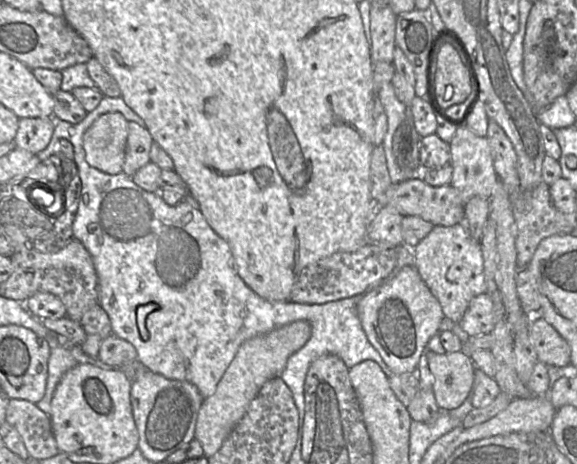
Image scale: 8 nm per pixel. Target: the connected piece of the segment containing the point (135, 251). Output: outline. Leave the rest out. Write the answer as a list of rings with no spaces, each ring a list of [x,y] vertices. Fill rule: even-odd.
[[[104,96],[99,105],[91,112],[88,112],[86,117],[78,124],[72,124],[67,121],[55,120],[55,127],[52,138],[50,140],[49,145],[41,152],[36,154],[40,160],[40,162],[47,160],[52,156],[58,157],[61,159],[74,159],[77,164],[79,176],[81,179],[81,196],[78,205],[78,209],[75,215],[75,219],[72,224],[72,234],[73,239],[82,243],[82,245],[86,248],[89,254],[92,257],[95,271],[98,278],[98,303],[102,307],[102,309],[108,315],[110,320],[112,334],[114,334],[119,339],[125,340],[129,342],[136,349],[137,352],[137,360],[140,365],[145,369],[161,375],[170,380],[178,380],[178,381],[187,381],[198,389],[200,394],[204,399],[210,397],[214,394],[216,387],[223,377],[226,369],[229,367],[230,363],[234,359],[238,348],[240,345],[246,340],[266,334],[278,327],[287,325],[294,321],[305,320],[310,323],[311,326],[311,336],[309,340],[305,343],[303,347],[301,347],[298,351],[293,353],[287,360],[287,364],[284,370],[281,372],[280,377],[285,381],[287,386],[290,388],[294,402],[298,409],[298,436],[302,436],[302,426],[305,417],[305,400],[304,400],[304,384],[308,369],[311,363],[317,358],[326,355],[333,354],[338,356],[343,360],[348,369],[352,368],[354,365],[365,361],[365,360],[373,360],[379,364],[383,372],[387,377],[390,377],[392,372],[386,363],[381,358],[379,352],[373,347],[373,345],[369,342],[365,331],[362,328],[361,321],[358,316],[357,304],[362,295],[356,295],[344,299],[340,299],[337,301],[332,301],[324,304],[300,304],[292,301],[269,301],[260,296],[258,296],[253,290],[251,290],[244,281],[238,275],[235,264],[233,260],[233,256],[230,250],[229,244],[219,237],[213,229],[206,222],[203,214],[197,207],[197,205],[191,200],[190,197],[185,197],[182,202],[177,204],[176,206],[168,205],[162,198],[159,192],[148,192],[137,184],[135,184],[130,176],[121,172],[117,175],[106,174],[94,167],[91,167],[85,160],[85,151],[83,147],[83,136],[86,130],[93,124],[93,122],[99,118],[101,115],[109,112],[120,112],[123,116],[128,120],[137,123],[140,126],[146,127],[144,120],[137,115],[123,100],[122,97],[112,98]],[[154,303],[158,306],[157,310],[152,311],[147,314],[145,318],[144,327],[149,333],[148,340],[143,340],[140,337],[138,325],[137,325],[137,316],[136,310],[139,306],[145,306],[147,304]]]

